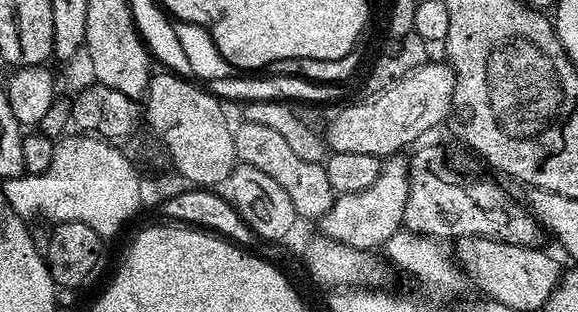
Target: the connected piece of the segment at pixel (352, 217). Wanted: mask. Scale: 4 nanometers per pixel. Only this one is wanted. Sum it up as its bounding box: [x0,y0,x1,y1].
[319,155,411,252]

